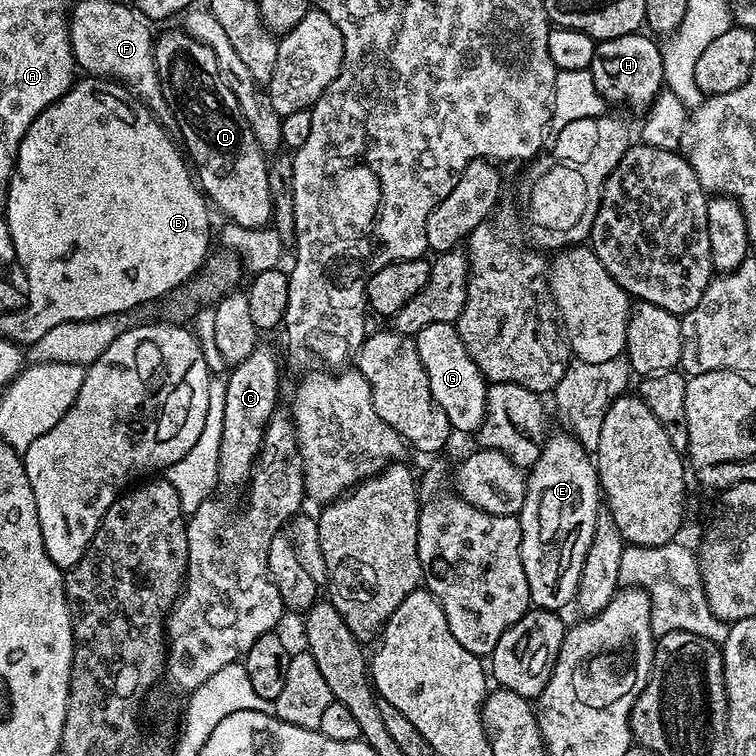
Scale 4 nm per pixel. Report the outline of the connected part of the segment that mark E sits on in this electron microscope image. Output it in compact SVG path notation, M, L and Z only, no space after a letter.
M564 434L564 436L549 435L545 439L544 447L540 449L538 462L532 465L526 479L528 481L526 498L522 502L522 510L518 517L522 530L522 570L526 570L526 582L530 586L532 604L537 608L545 608L548 612L560 612L567 604L569 607L575 601L578 590L578 574L582 574L582 562L586 562L586 550L590 550L590 538L594 538L594 518L597 517L597 510L602 506L600 478L596 475L596 465L589 452L579 444L573 435Z

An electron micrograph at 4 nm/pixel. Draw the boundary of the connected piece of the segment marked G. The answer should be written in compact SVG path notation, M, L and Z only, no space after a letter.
M434 322L434 326L426 326L426 330L416 333L414 339L426 378L430 378L430 394L434 394L434 402L442 406L453 430L474 434L482 426L488 384L478 366L474 366L474 358L466 354L466 346L462 346L462 338L458 338L455 324Z

